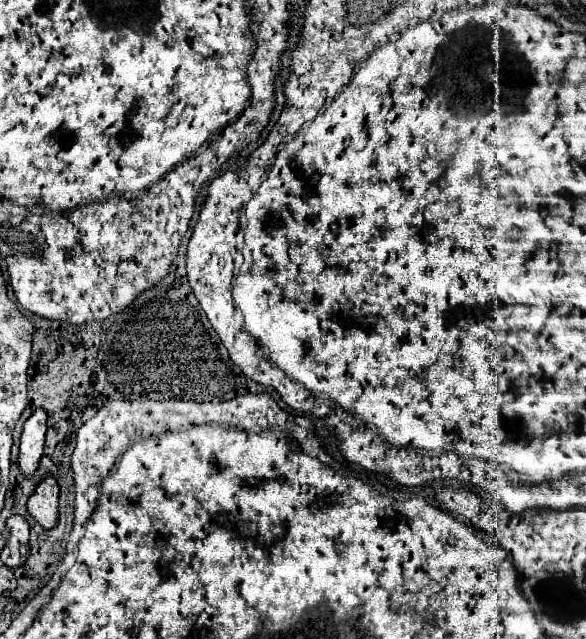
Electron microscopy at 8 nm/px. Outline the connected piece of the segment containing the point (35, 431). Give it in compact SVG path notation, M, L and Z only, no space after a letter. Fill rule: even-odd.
M35 408L33 414L23 424L21 432L21 446L19 446L19 468L25 476L33 474L39 458L43 454L43 440L45 440L45 420L47 414L43 408Z

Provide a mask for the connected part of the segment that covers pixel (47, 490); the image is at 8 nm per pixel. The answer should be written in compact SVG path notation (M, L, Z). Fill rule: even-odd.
M47 474L47 478L43 478L35 492L27 498L27 512L29 516L33 516L43 528L53 528L57 522L57 504L59 498L59 484L53 476Z

